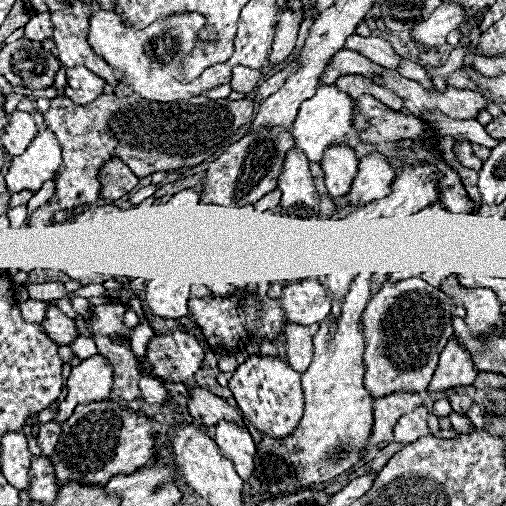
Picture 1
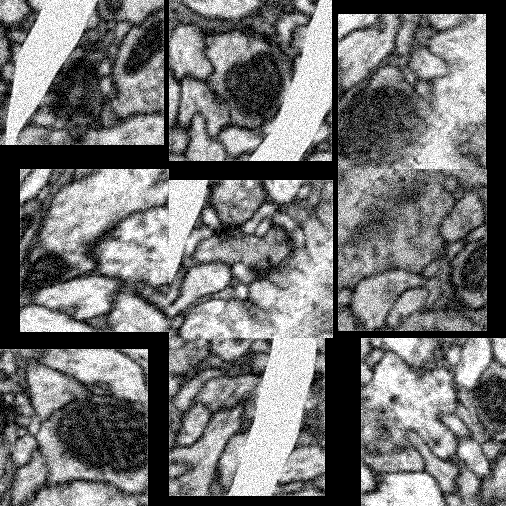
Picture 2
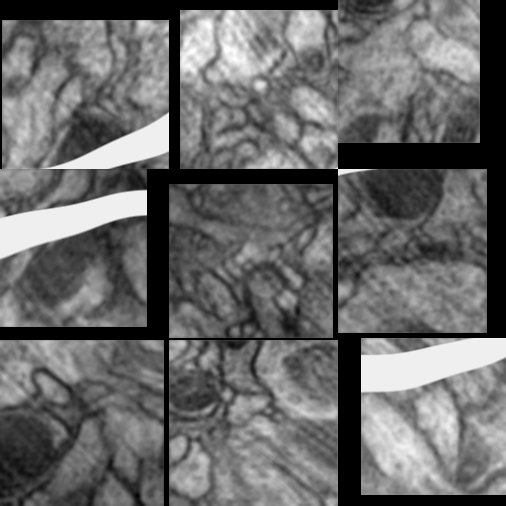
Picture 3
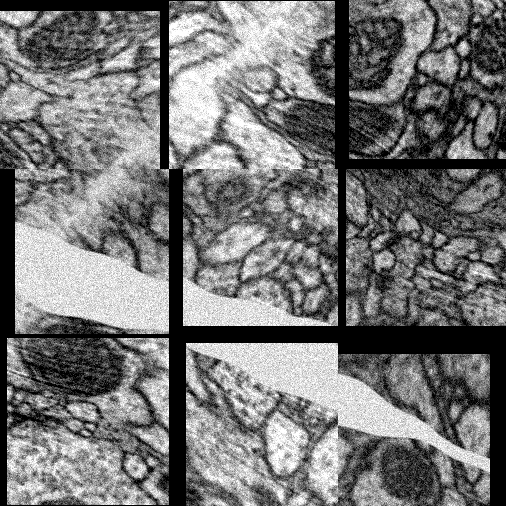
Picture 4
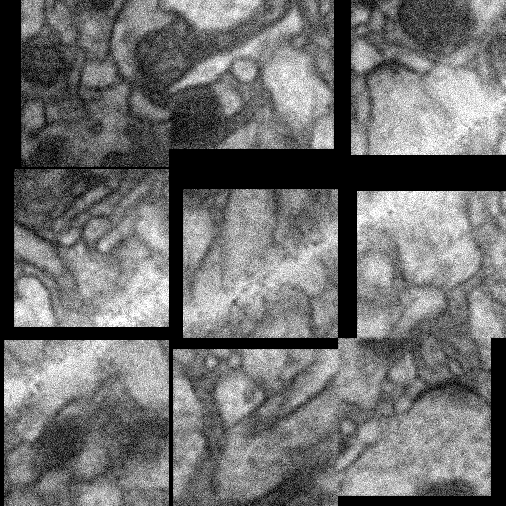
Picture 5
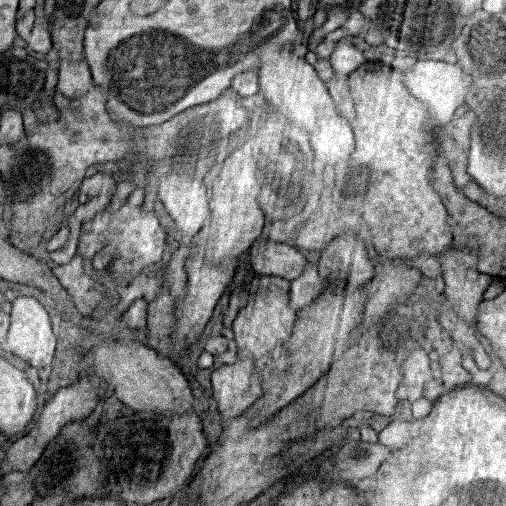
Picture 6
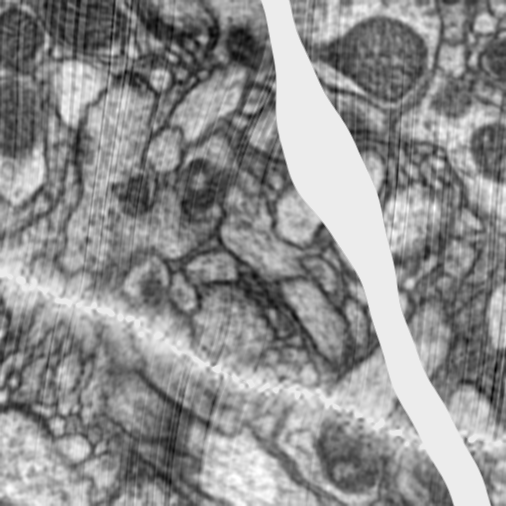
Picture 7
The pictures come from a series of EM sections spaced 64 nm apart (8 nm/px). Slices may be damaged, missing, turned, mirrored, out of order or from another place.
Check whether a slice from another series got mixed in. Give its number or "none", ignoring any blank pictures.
none

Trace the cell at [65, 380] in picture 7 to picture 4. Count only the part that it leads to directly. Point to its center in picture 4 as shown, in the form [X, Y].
[83, 412]

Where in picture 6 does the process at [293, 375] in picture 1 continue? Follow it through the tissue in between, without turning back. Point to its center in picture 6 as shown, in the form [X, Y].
[262, 331]

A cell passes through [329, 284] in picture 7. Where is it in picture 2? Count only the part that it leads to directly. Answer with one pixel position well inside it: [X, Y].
[235, 200]

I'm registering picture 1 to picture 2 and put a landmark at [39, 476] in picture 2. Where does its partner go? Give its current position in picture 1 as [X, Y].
[375, 414]

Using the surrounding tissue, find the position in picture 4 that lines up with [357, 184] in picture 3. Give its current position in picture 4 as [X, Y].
[125, 364]

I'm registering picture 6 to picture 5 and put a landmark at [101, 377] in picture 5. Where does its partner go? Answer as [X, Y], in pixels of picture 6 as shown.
[100, 393]

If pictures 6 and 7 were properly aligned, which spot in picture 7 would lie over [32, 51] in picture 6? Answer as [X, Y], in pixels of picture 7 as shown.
[490, 34]

